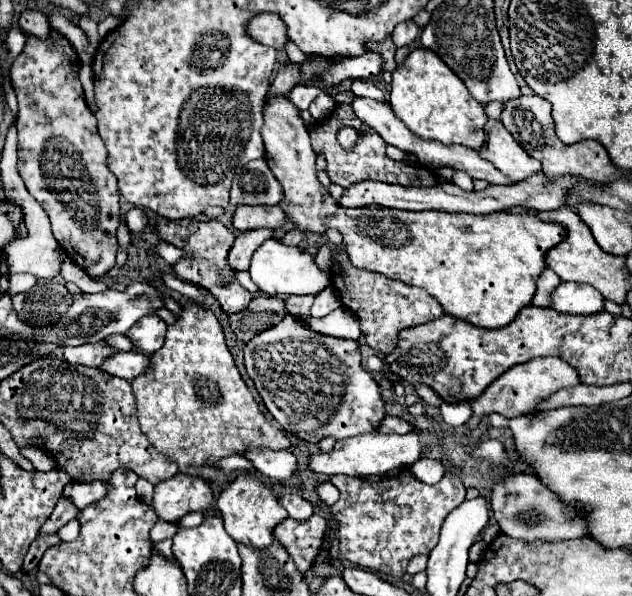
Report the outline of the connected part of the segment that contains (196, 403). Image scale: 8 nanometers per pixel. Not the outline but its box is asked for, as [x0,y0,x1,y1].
[130,301,290,483]

